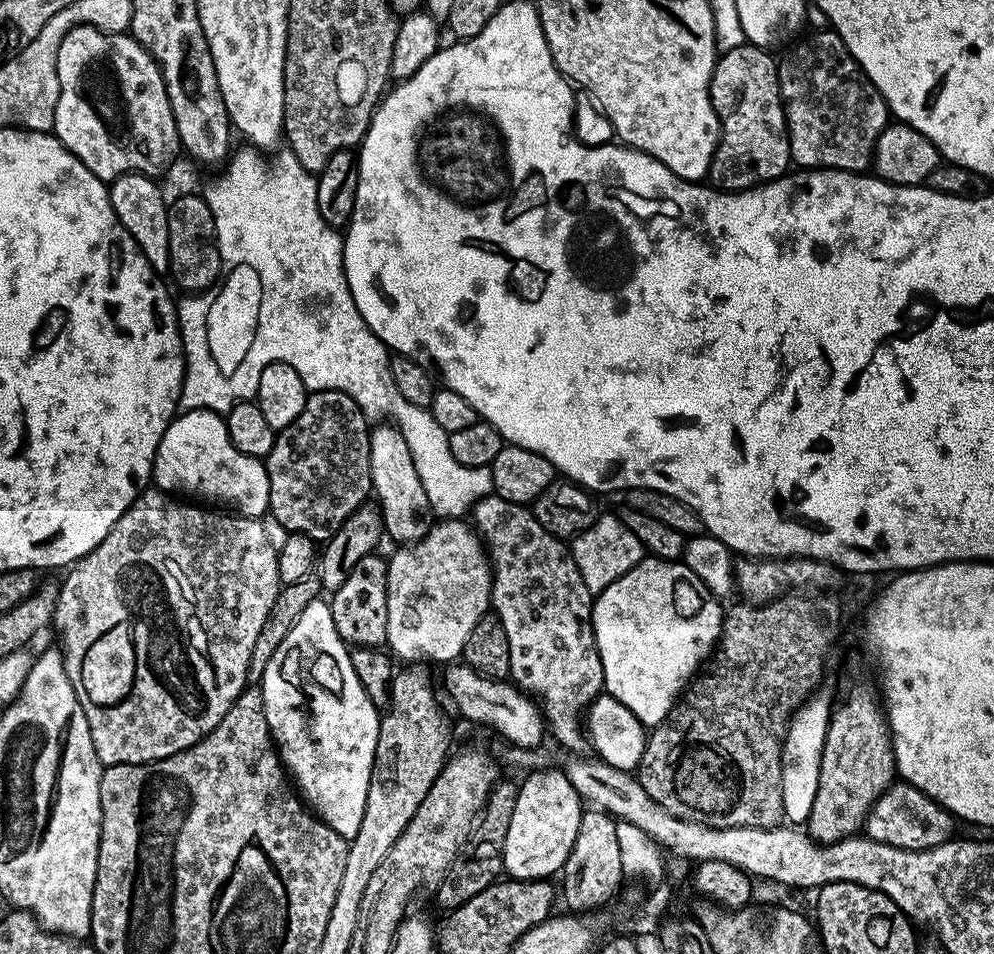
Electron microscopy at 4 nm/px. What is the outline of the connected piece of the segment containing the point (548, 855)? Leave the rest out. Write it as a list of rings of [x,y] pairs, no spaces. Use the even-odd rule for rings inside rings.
[[[545,766],[527,773],[528,776],[518,784],[518,802],[514,806],[514,815],[510,817],[510,827],[504,843],[504,872],[514,880],[547,880],[555,877],[563,869],[566,858],[578,838],[578,822],[586,811],[578,790],[570,778],[559,767]]]

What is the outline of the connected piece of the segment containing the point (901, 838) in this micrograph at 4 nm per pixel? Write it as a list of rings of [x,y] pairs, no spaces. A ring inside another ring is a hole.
[[[893,782],[884,793],[877,798],[864,819],[863,831],[869,840],[882,842],[886,846],[894,846],[902,850],[921,852],[953,839],[952,832],[958,827],[951,812],[913,784]]]

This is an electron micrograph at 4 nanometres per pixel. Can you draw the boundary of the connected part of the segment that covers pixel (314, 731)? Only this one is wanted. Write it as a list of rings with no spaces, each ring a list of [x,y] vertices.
[[[327,599],[312,600],[310,606],[306,606],[306,610],[302,610],[302,614],[298,614],[298,622],[294,622],[290,634],[286,634],[286,638],[282,638],[282,646],[278,646],[278,650],[274,650],[274,658],[270,658],[270,662],[264,671],[264,678],[260,681],[258,687],[264,695],[268,729],[272,731],[272,738],[280,753],[281,761],[290,773],[299,795],[306,801],[307,807],[330,826],[330,830],[334,830],[340,837],[350,842],[354,838],[354,834],[358,834],[358,826],[362,826],[362,810],[366,810],[366,794],[370,790],[370,778],[372,777],[372,767],[374,766],[378,734],[380,733],[381,713],[376,712],[376,704],[372,701],[373,697],[364,689],[364,681],[360,679],[360,673],[356,670],[354,656],[349,645],[344,643],[343,638],[340,637],[334,626],[332,605]]]

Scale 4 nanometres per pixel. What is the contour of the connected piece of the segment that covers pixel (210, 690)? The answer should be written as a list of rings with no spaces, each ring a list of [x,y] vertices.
[[[155,486],[145,488],[139,498],[128,507],[126,514],[122,514],[122,518],[114,522],[110,534],[106,534],[106,538],[102,538],[102,542],[94,550],[90,550],[90,554],[71,565],[63,576],[64,581],[59,581],[58,584],[51,627],[56,628],[60,635],[58,647],[64,653],[70,686],[74,686],[74,694],[78,694],[78,702],[90,726],[94,750],[104,766],[152,764],[155,760],[170,758],[197,744],[203,736],[210,734],[210,730],[214,730],[214,726],[218,726],[218,722],[222,722],[226,710],[230,710],[230,706],[248,684],[248,667],[250,654],[254,654],[254,642],[258,639],[262,625],[266,622],[266,614],[270,614],[270,606],[274,606],[274,598],[278,598],[282,587],[278,578],[276,549],[266,536],[263,519],[233,514],[228,510],[213,510],[196,502],[185,502]]]

